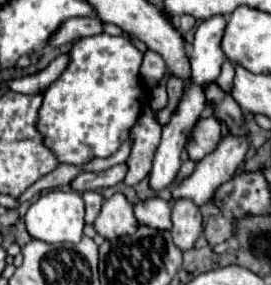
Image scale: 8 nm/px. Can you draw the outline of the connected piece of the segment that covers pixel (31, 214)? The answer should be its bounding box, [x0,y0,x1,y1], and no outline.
[25,190,85,244]

